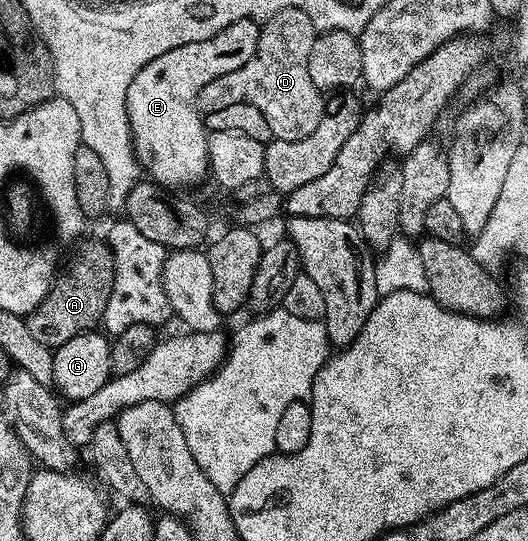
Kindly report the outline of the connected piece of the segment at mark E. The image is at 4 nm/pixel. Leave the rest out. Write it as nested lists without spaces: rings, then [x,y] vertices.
[[[243,18],[194,44],[182,44],[162,52],[126,88],[126,116],[130,122],[136,160],[151,181],[165,188],[192,186],[209,177],[208,135],[198,104],[198,92],[218,76],[234,72],[254,56],[261,23]]]

